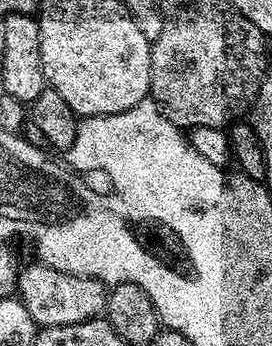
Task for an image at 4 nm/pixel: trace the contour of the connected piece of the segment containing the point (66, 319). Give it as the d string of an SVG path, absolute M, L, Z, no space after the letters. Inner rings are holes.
M33 261L33 266L25 265L16 279L18 300L30 312L37 327L65 326L89 322L94 317L103 315L106 310L106 286L90 276L74 276L70 272L58 272L43 262Z

